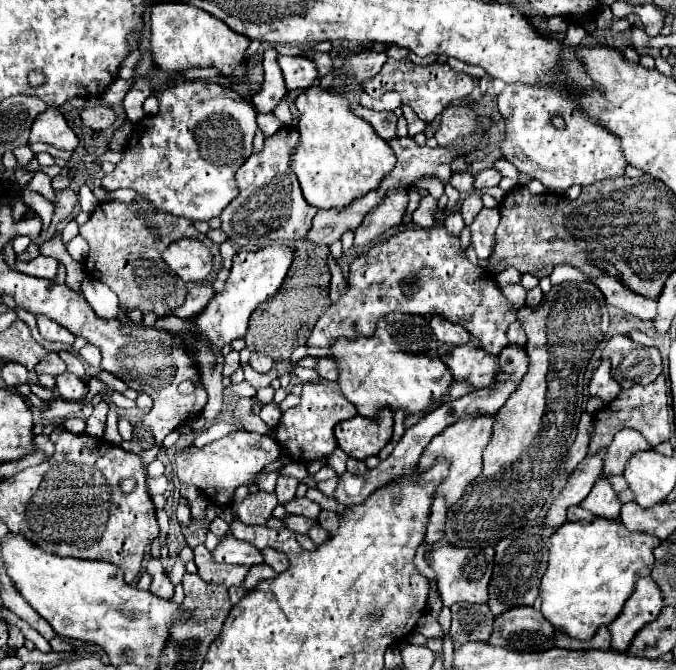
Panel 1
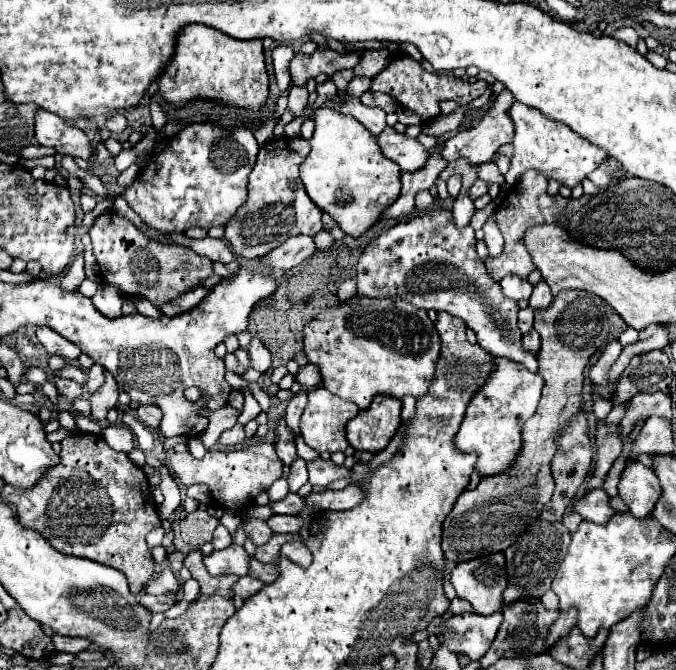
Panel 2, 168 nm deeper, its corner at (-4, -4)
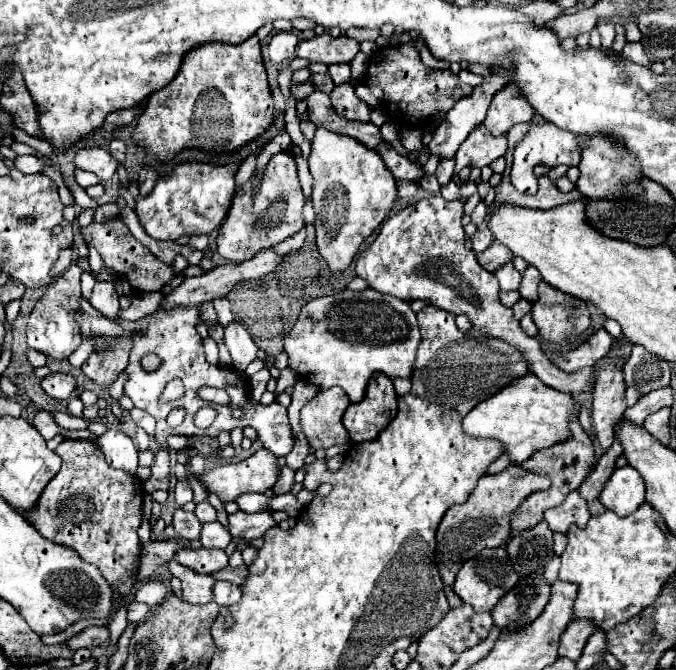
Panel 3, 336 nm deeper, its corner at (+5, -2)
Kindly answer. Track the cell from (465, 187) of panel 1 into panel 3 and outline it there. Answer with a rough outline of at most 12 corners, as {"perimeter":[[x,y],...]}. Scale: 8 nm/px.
{"perimeter":[[441,160],[435,176],[441,186],[453,176],[455,160]]}

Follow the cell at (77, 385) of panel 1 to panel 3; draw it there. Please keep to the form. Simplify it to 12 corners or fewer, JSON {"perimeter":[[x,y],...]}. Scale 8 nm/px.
{"perimeter":[[49,374],[41,386],[51,398],[67,400],[77,382],[71,374]]}

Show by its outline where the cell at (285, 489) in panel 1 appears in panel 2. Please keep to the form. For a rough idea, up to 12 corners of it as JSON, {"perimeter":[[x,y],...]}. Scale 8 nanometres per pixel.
{"perimeter":[[296,458],[290,466],[288,486],[298,492],[308,482],[306,462]]}

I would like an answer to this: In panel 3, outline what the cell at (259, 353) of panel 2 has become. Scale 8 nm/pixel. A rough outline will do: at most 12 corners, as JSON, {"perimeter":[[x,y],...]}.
{"perimeter":[[239,322],[223,340],[237,370],[257,358],[255,342]]}

